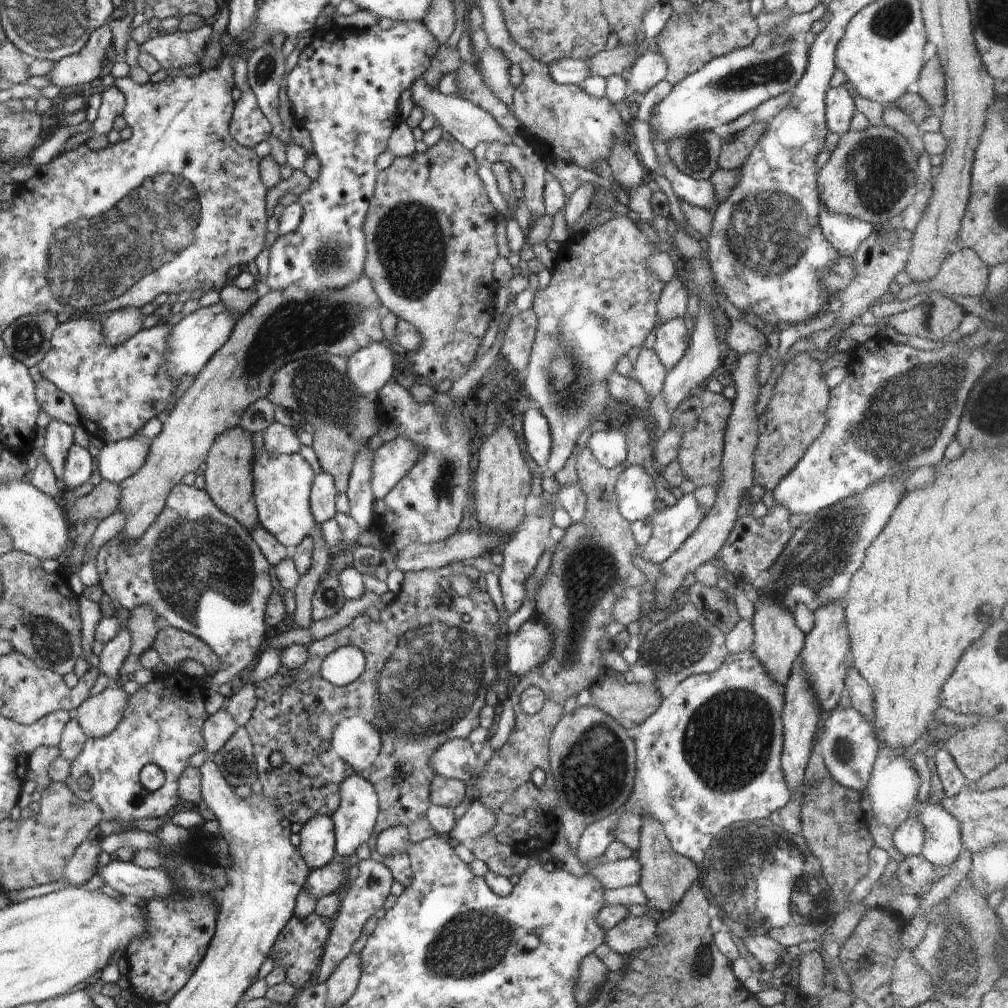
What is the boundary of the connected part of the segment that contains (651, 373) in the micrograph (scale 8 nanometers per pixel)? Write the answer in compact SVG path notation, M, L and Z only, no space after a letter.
M642 346L637 359L634 360L631 377L636 379L654 398L663 389L666 373L667 370L654 349Z

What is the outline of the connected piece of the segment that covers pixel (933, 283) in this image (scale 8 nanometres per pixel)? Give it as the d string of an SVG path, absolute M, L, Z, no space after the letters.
M959 248L944 259L938 274L928 281L928 286L932 292L942 293L946 297L962 294L982 298L987 289L989 270L974 250Z

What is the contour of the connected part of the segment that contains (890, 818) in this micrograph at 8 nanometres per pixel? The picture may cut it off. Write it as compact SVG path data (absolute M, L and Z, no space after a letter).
M882 741L879 742L879 753L873 764L866 788L871 800L872 816L878 824L898 827L913 814L918 801L920 779L912 765L912 762L906 761L905 754L896 755L894 751L888 751Z

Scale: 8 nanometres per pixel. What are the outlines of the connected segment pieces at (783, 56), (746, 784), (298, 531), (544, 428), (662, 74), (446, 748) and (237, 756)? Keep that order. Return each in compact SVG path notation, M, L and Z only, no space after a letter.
M795 36L786 44L774 43L766 50L748 46L714 58L674 85L672 92L653 108L650 129L667 144L674 138L686 138L694 132L717 131L765 101L793 90L804 76L808 55L805 40Z
M750 649L742 652L734 653L729 656L729 659L722 664L718 670L711 673L701 675L690 675L681 683L678 683L672 688L668 696L662 698L660 706L656 712L653 712L641 725L638 734L633 738L636 751L636 768L633 778L633 789L628 797L628 800L616 811L586 827L586 830L580 835L577 854L580 862L588 862L592 858L596 858L605 853L611 842L615 840L615 832L617 831L618 821L625 813L634 813L641 817L651 817L662 823L664 833L669 838L671 847L682 856L689 858L698 866L706 856L708 847L712 844L713 838L722 832L723 828L729 827L731 824L738 822L754 822L758 819L769 818L770 814L784 805L787 805L791 798L792 792L787 785L785 774L781 767L781 756L783 753L783 706L785 705L785 686L782 686L778 681L775 681L769 672L764 668L761 660L755 655L755 652Z
M266 451L254 456L252 472L252 496L260 526L270 531L289 551L293 551L306 535L310 535L311 526L316 524L309 501L314 472L299 453L271 455Z
M528 407L523 412L522 430L526 441L527 451L532 460L544 467L551 453L551 430L546 417L537 409Z
M647 52L644 56L638 57L631 67L630 77L625 84L630 85L634 94L637 94L637 99L665 79L667 74L666 62L660 52Z
M450 739L445 742L431 756L431 765L436 775L449 779L458 779L462 782L468 782L472 776L478 776L482 766L477 754L472 749L472 744L464 739Z
M244 727L236 729L230 740L214 753L212 760L232 788L243 784L251 786L258 777L253 744Z

